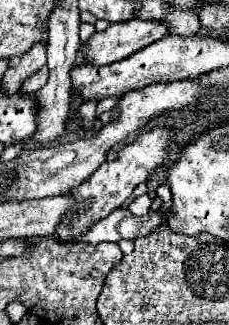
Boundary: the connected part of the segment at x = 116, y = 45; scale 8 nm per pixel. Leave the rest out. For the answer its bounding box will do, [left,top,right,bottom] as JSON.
[81,19,167,65]

